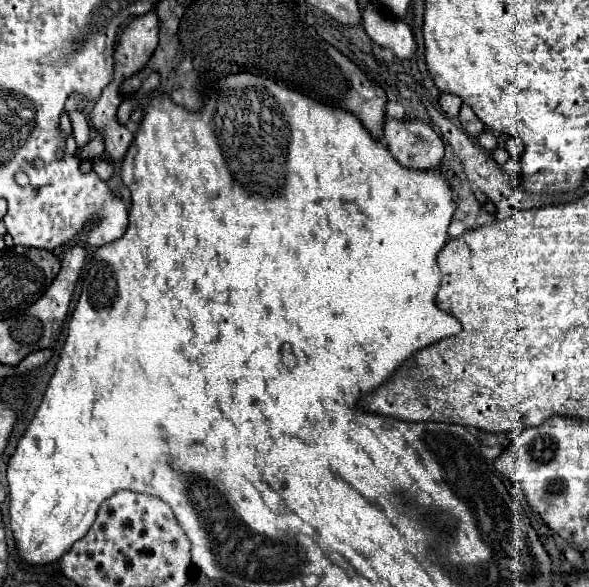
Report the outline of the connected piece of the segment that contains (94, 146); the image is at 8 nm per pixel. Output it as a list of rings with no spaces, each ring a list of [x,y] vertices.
[[[95,135],[95,139],[89,141],[87,147],[83,147],[81,151],[77,151],[77,155],[79,155],[81,159],[93,159],[93,157],[101,157],[103,151],[105,151],[103,139],[99,139],[99,135]]]

